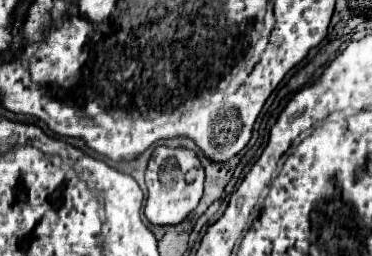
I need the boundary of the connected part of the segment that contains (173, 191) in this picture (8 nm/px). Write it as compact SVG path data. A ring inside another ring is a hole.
M157 145L147 165L145 183L149 191L147 205L145 205L147 219L155 225L177 225L197 207L203 195L205 169L199 155L193 149Z

